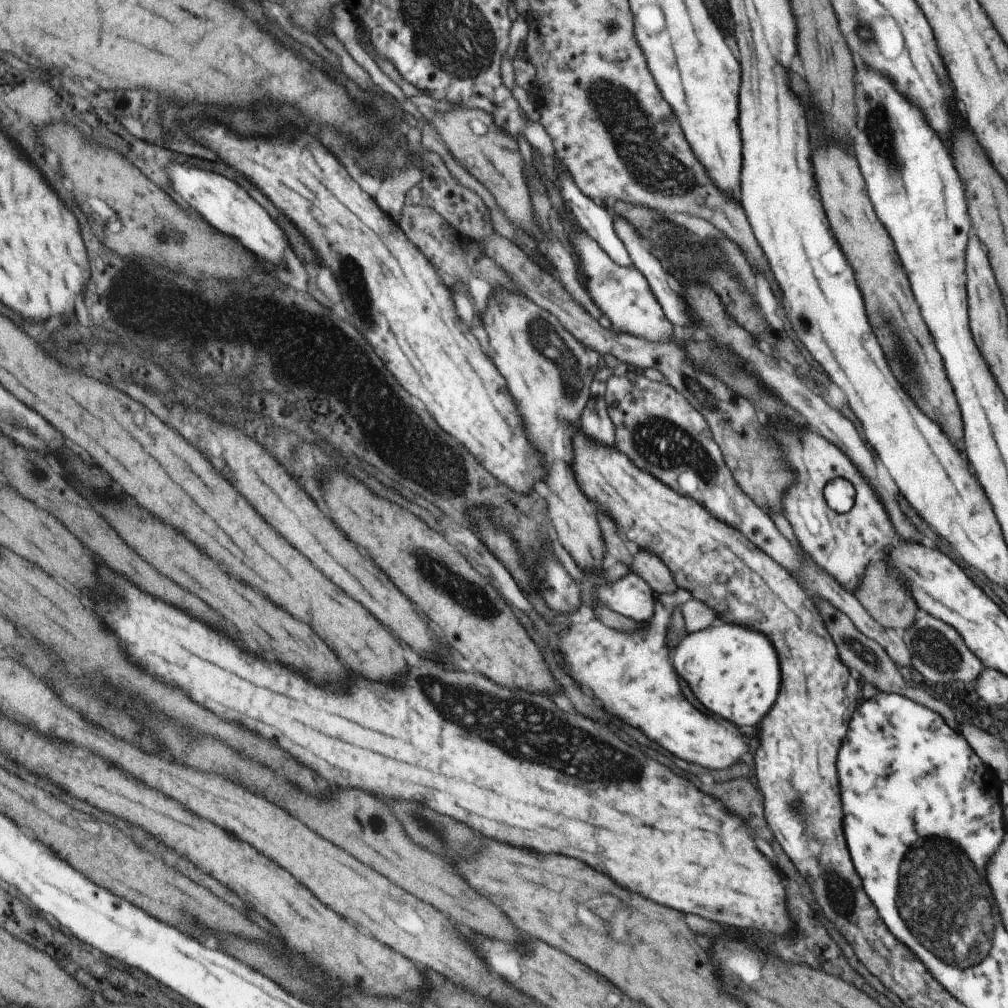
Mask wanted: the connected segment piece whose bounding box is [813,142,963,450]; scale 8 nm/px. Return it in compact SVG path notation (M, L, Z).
M831 142L817 144L817 158L813 158L813 162L817 162L817 178L821 178L821 194L825 194L829 222L833 222L841 246L845 246L853 270L857 270L857 282L861 282L861 294L865 294L865 310L869 310L869 326L873 326L873 334L881 338L881 350L885 350L885 358L889 358L893 378L897 378L897 382L905 386L905 394L909 394L909 398L913 398L913 402L917 402L917 406L921 406L921 410L925 410L925 414L929 414L929 418L957 442L957 450L963 450L963 428L953 390L945 378L941 358L927 326L919 316L919 308L909 290L893 242L873 214L857 162Z

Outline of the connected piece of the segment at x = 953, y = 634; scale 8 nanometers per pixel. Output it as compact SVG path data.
M921 614L908 628L900 632L900 637L904 639L905 646L908 646L913 671L935 684L970 687L983 669L983 663L968 649L961 634L933 615Z

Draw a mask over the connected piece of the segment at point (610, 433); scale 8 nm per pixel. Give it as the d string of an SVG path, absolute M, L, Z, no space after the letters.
M601 367L592 381L591 400L588 406L581 414L581 432L589 434L589 438L597 438L597 442L605 442L605 446L611 446L615 441L615 427L609 418L606 404L604 401L604 392L606 389L606 380L612 375L612 370L608 367Z

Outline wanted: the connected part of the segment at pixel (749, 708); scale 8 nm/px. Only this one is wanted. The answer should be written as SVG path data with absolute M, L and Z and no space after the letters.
M714 618L707 628L688 633L675 647L672 656L675 672L687 682L695 698L709 712L732 722L735 726L755 726L773 706L779 692L779 662L769 640L749 628L731 626Z

